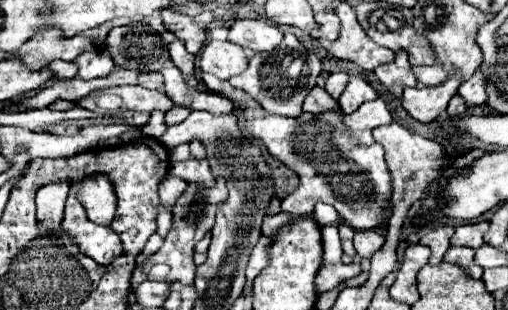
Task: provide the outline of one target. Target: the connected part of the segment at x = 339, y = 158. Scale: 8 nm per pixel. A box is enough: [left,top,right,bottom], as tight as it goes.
[202,73,390,231]

